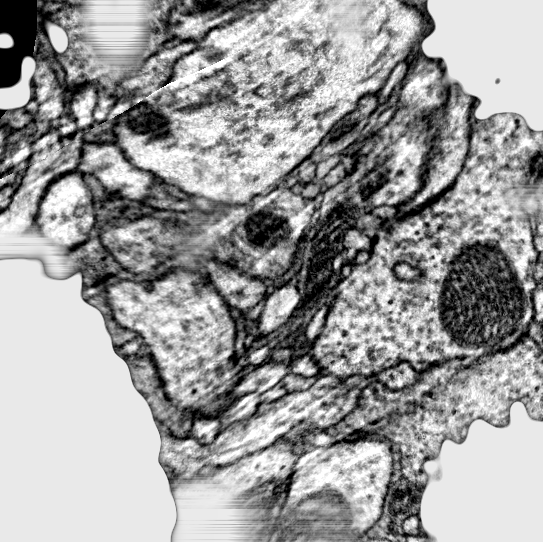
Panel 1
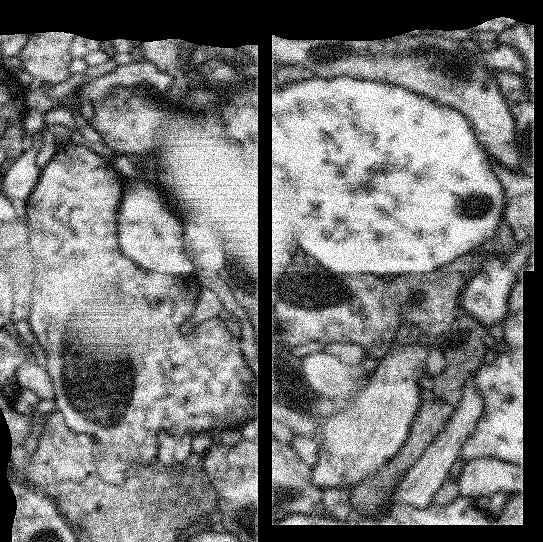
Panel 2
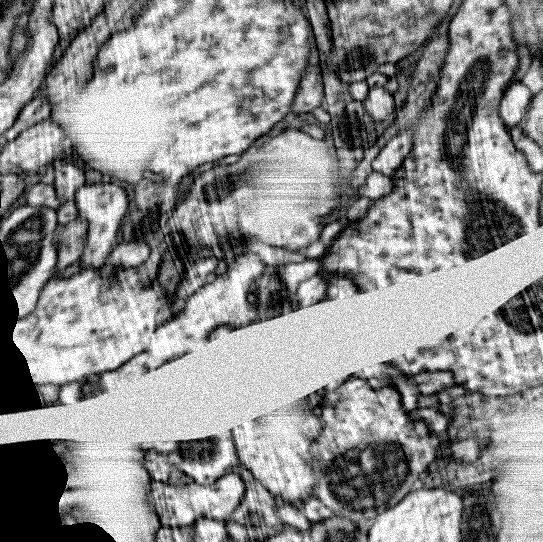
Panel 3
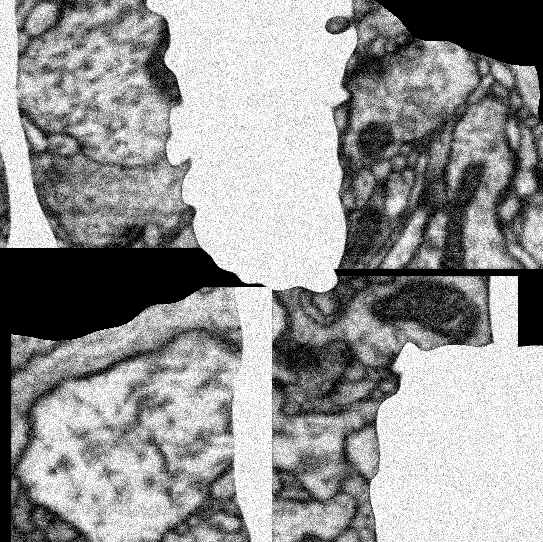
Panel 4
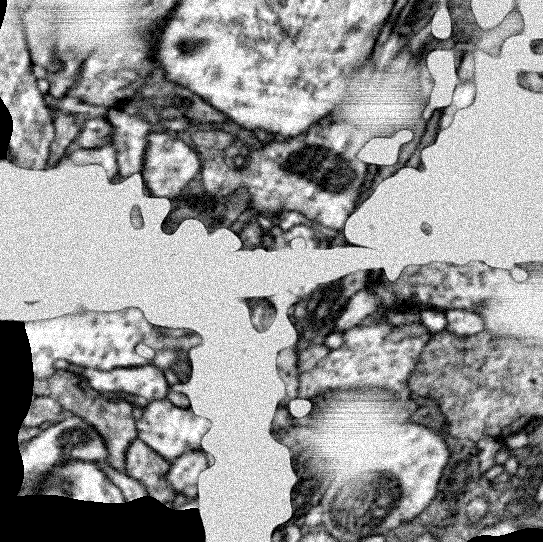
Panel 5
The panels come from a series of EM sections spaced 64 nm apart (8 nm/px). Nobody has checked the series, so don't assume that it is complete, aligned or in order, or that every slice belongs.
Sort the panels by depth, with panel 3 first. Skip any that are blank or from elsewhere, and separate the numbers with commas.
3, 4, 5, 2, 1

